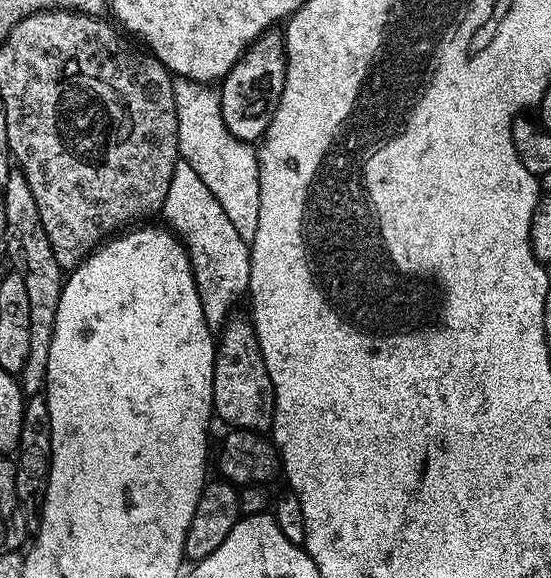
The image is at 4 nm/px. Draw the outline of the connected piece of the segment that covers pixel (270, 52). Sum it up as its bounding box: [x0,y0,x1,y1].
[218,31,285,143]

